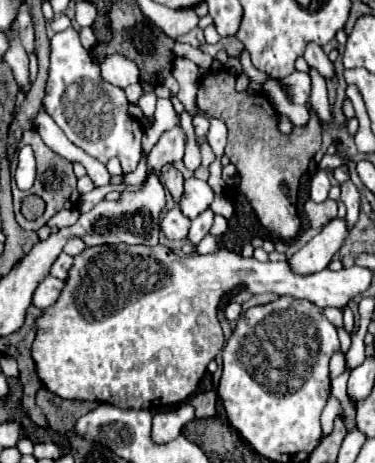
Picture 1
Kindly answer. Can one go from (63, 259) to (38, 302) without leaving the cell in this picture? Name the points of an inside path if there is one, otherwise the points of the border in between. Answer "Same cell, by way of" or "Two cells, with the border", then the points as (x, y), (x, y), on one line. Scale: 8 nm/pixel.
Two cells, with the border (49, 275), (64, 281)

